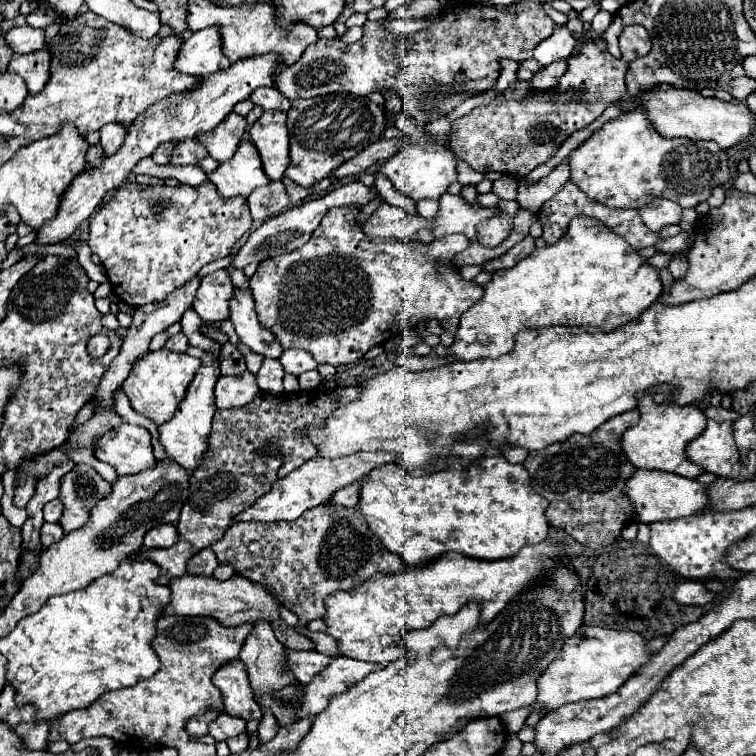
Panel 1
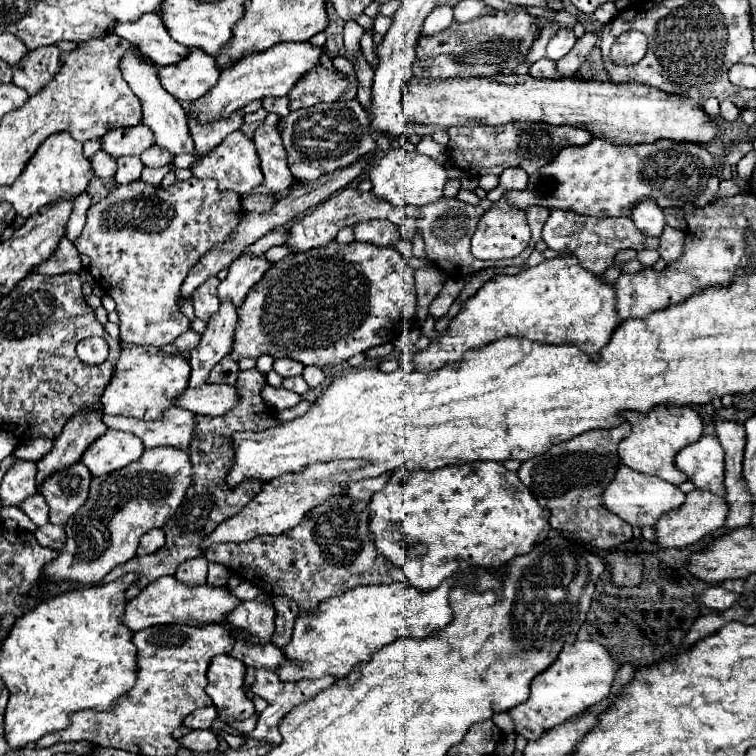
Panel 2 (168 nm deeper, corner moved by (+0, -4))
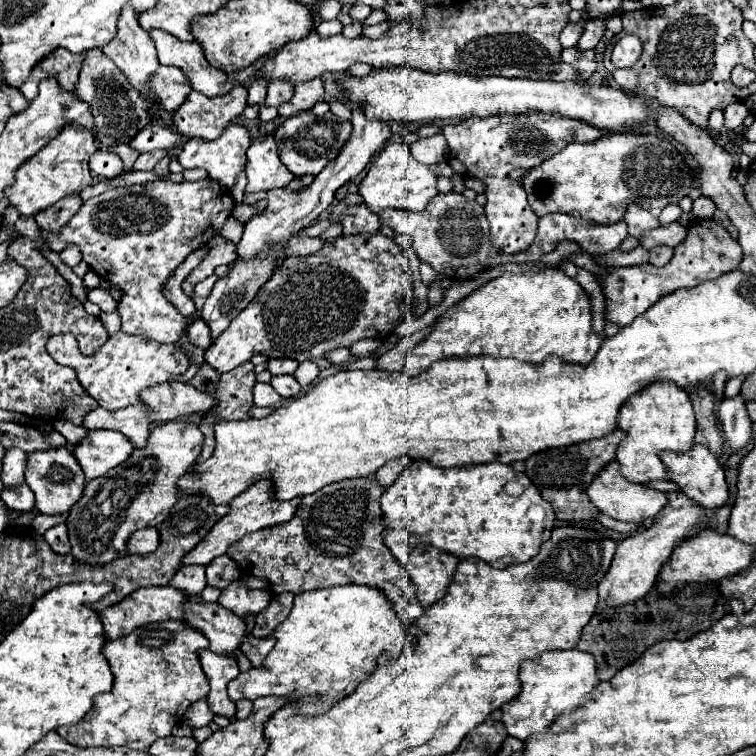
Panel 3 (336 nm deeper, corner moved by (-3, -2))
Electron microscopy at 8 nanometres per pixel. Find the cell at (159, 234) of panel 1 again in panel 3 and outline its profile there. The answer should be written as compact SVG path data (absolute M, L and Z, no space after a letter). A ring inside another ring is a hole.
M167 180L145 186L123 186L89 198L59 232L41 230L41 236L47 248L57 254L75 244L91 270L125 292L119 302L119 314L127 334L175 344L187 318L175 310L161 288L191 252L219 234L233 206L229 190L215 180L183 180L181 184Z

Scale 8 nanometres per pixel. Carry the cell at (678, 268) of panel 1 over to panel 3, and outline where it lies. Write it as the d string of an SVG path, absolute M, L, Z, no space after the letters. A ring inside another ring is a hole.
M673 222L673 224L665 226L665 228L657 228L657 230L649 230L649 234L641 234L639 242L647 250L651 250L657 244L665 244L665 246L675 248L677 244L683 242L685 234L687 234L687 230L679 222Z

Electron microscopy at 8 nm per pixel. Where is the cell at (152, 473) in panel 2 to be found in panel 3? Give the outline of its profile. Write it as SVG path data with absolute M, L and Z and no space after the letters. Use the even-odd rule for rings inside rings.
M171 420L153 428L153 434L149 434L147 446L141 450L133 450L133 454L121 466L115 466L113 470L109 470L107 476L89 480L85 484L83 496L73 506L67 518L73 556L85 564L107 564L107 562L113 562L115 558L125 556L127 538L135 530L159 526L169 516L169 510L177 502L177 480L195 464L195 460L201 454L201 448L203 448L203 432L197 428L197 424L189 420Z

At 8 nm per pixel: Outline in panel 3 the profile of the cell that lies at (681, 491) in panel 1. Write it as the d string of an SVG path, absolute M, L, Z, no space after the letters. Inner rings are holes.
M613 460L609 462L609 466L605 466L605 470L601 470L601 474L597 474L597 478L593 478L593 482L589 484L589 500L595 504L595 508L615 520L621 522L635 522L641 524L647 518L653 518L665 504L667 504L667 494L659 492L659 490L651 490L645 488L643 484L633 484L627 482L621 474L619 474L619 464Z

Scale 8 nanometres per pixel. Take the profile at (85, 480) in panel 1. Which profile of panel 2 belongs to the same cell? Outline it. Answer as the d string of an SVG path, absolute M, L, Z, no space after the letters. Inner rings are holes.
M80 462L72 464L70 468L64 468L60 472L54 472L42 486L40 494L50 504L50 522L64 526L78 508L86 502L90 494L90 470Z

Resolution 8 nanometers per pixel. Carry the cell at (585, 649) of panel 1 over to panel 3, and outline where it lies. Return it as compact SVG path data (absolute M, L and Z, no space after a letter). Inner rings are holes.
M577 648L541 652L539 660L529 660L521 664L519 676L523 678L521 692L513 702L507 702L501 708L501 720L509 736L515 736L519 740L527 740L531 734L547 730L553 718L557 718L563 712L571 712L577 706L583 706L585 696L599 684L595 658Z

